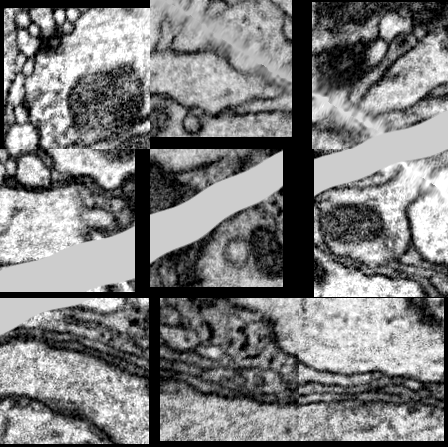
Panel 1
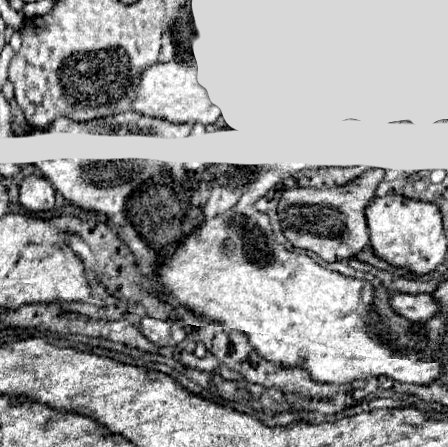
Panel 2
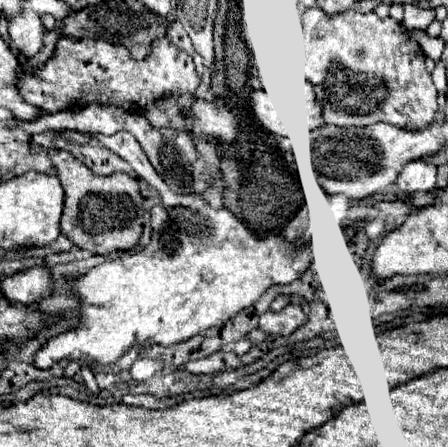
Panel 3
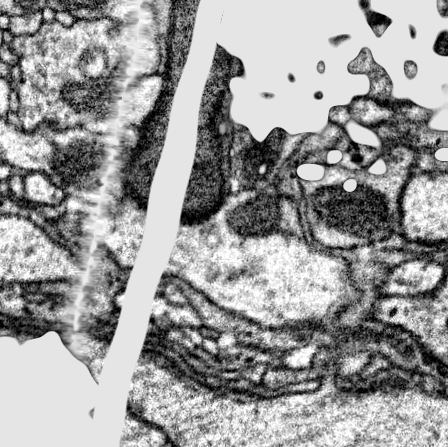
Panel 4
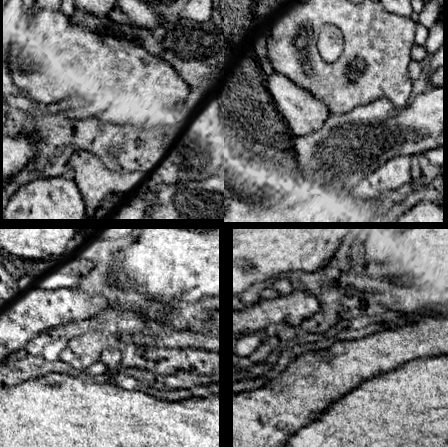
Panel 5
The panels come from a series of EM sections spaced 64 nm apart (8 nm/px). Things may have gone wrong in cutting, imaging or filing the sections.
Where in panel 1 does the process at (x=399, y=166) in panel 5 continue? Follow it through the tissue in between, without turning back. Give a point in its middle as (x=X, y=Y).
(x=32, y=173)

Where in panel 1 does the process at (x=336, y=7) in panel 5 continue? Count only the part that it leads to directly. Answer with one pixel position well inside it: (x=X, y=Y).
(x=104, y=73)

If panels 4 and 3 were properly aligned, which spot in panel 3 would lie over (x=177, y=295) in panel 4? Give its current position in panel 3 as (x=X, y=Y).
(x=274, y=302)

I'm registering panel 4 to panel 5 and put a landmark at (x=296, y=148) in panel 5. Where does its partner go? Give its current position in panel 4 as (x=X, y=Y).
(x=134, y=140)

